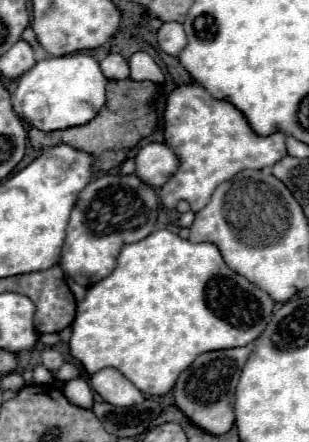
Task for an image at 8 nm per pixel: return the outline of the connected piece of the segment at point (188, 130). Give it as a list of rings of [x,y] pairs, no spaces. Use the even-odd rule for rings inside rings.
[[[182,85],[168,95],[164,135],[166,145],[170,145],[182,161],[170,181],[158,189],[158,197],[166,209],[174,209],[180,199],[186,199],[192,211],[200,211],[210,201],[218,183],[232,179],[244,169],[272,167],[278,159],[286,157],[286,135],[282,131],[268,137],[254,133],[242,111],[228,101],[214,99],[200,85]]]

